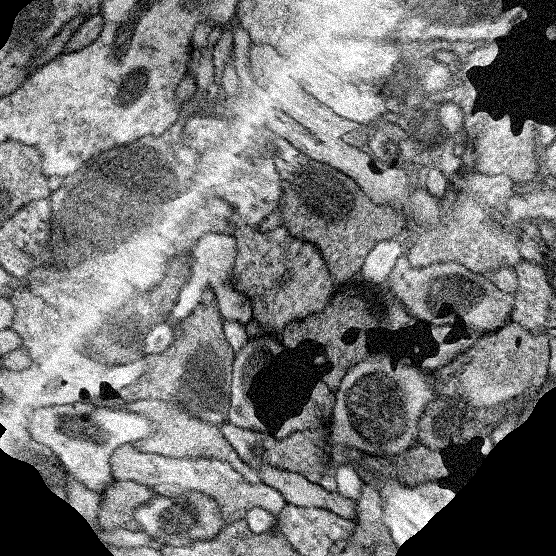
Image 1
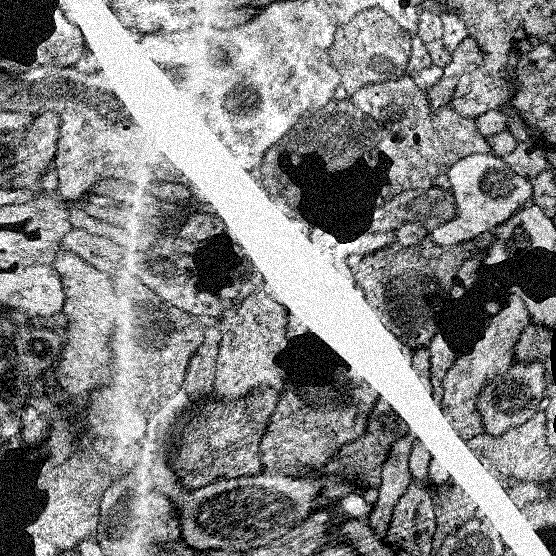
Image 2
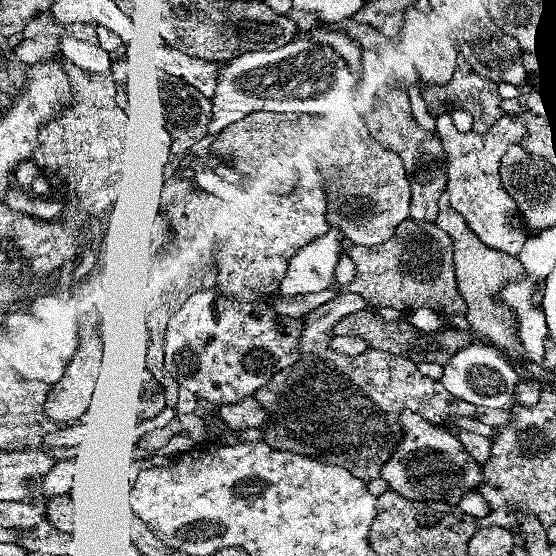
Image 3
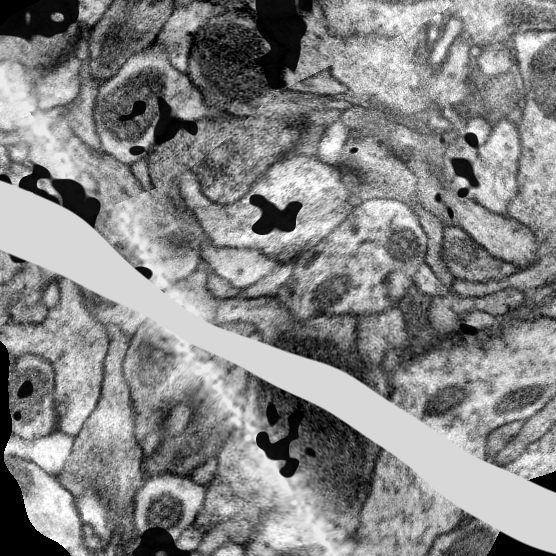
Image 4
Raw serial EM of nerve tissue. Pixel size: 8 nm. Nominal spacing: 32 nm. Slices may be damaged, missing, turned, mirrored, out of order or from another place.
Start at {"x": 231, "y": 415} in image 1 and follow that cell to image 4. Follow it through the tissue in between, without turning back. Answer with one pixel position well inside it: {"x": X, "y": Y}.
{"x": 162, "y": 238}

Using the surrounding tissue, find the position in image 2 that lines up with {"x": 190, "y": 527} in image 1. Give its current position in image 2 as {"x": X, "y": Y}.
{"x": 507, "y": 411}

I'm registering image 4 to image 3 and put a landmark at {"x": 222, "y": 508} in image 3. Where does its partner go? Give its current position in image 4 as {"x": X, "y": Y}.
{"x": 485, "y": 397}

